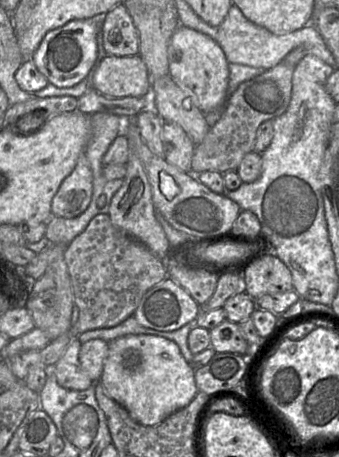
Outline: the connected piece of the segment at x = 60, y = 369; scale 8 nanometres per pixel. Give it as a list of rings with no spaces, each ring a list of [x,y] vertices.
[[[78,339],[73,340],[51,369],[58,384],[69,390],[86,390],[94,384],[94,381],[81,368],[79,361],[81,346]]]

